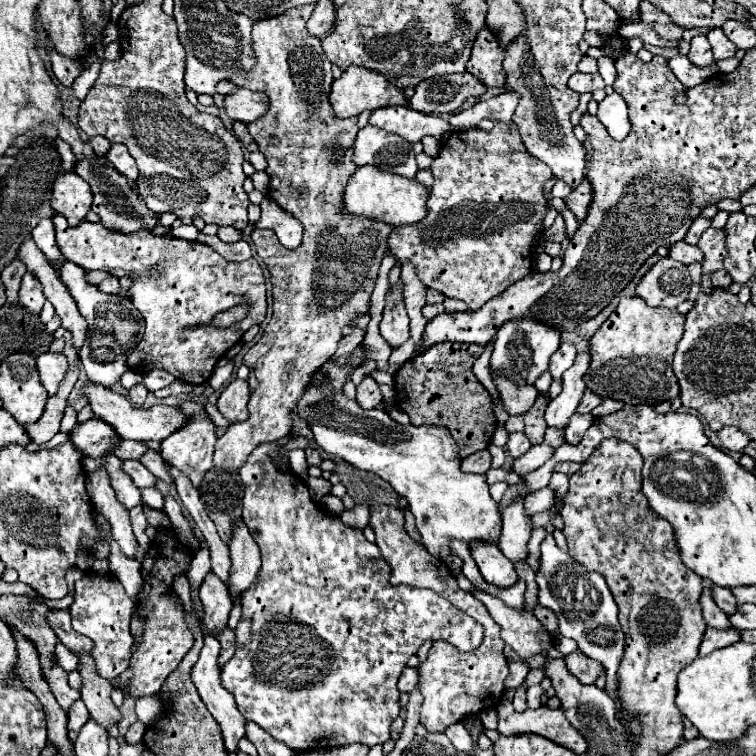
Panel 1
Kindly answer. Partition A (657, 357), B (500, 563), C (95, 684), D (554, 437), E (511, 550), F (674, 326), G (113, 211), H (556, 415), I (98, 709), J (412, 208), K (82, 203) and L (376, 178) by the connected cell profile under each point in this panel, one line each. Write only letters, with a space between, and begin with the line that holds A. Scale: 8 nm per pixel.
A F
B
C I
D
E
G
H
J L
K

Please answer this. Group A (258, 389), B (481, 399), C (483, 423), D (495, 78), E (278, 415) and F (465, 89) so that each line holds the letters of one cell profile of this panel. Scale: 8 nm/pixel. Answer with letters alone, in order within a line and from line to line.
A E
B C
D
F

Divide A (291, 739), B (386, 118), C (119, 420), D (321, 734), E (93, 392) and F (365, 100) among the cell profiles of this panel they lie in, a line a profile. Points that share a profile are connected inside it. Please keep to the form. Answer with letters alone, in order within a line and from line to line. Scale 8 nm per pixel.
A D
B
C E
F

